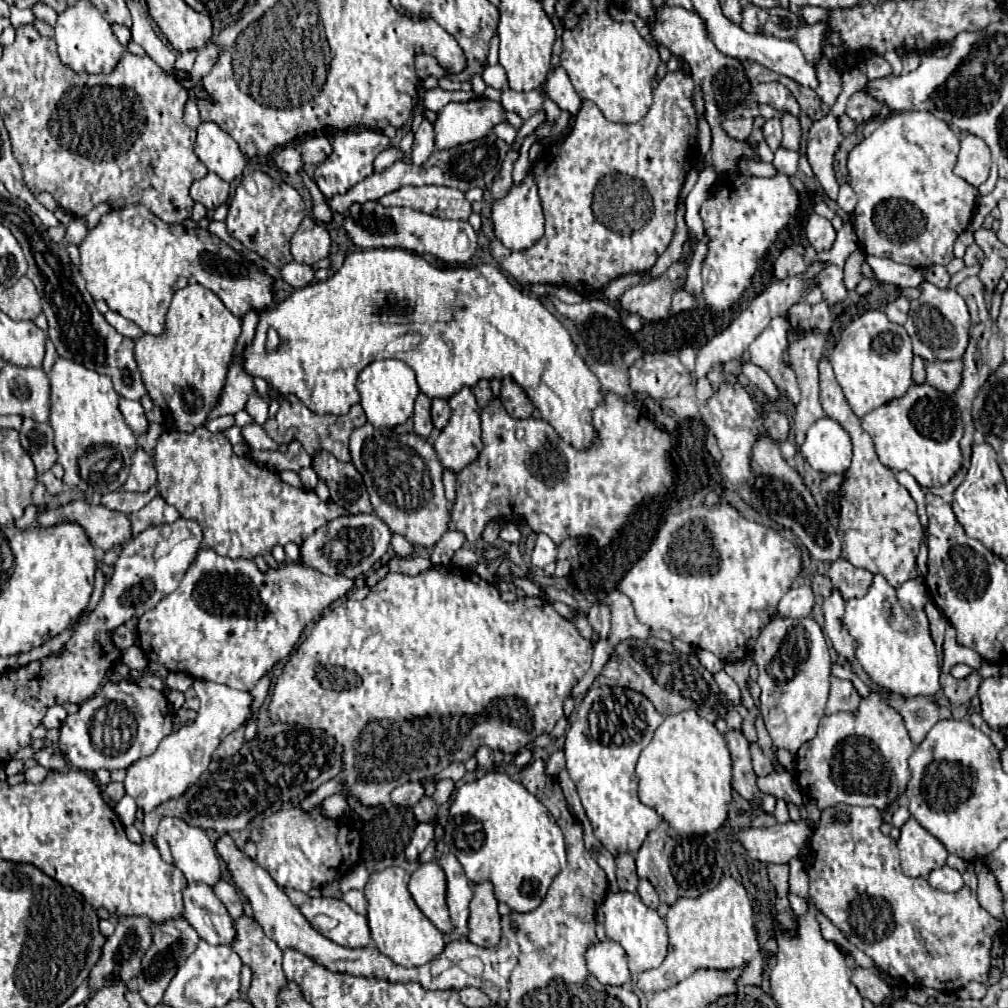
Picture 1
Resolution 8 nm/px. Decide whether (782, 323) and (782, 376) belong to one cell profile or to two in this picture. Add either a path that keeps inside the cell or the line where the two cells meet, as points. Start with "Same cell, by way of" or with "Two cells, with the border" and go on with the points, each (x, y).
Same cell, by way of (773, 344)

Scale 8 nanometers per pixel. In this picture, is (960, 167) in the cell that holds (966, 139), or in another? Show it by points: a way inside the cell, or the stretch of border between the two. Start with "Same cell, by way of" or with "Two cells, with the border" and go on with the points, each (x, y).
Same cell, by way of (964, 153)

